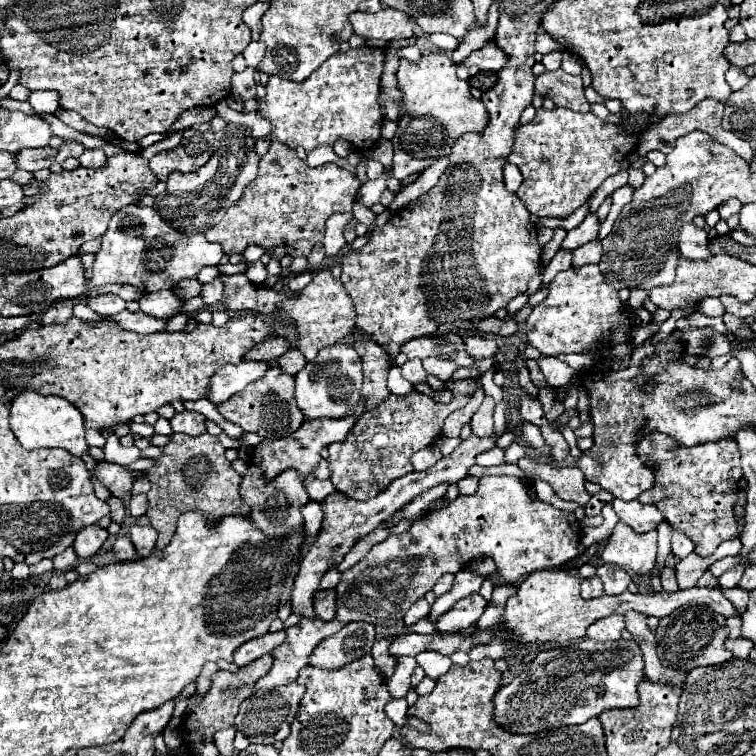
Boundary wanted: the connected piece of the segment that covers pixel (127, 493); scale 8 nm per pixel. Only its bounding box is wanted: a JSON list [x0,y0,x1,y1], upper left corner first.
[94,461,134,503]

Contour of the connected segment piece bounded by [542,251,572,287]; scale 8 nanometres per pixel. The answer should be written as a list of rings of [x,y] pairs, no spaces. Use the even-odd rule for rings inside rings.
[[[558,251],[558,253],[552,257],[552,261],[544,267],[544,271],[542,271],[542,287],[546,287],[560,271],[570,269],[570,261],[572,261],[572,253]]]

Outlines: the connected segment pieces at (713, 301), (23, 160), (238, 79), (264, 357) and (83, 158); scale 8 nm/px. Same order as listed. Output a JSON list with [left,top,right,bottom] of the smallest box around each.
[[698,297,724,317],[16,147,56,171],[232,69,256,101],[246,337,290,361],[78,149,106,169]]

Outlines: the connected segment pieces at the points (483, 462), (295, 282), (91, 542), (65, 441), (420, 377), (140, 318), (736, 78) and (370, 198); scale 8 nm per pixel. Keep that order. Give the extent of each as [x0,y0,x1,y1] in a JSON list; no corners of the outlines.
[[476,447,504,467],[288,273,312,293],[74,525,108,559],[10,391,88,457],[400,359,426,385],[108,311,168,333],[726,67,750,91],[358,175,386,207]]

